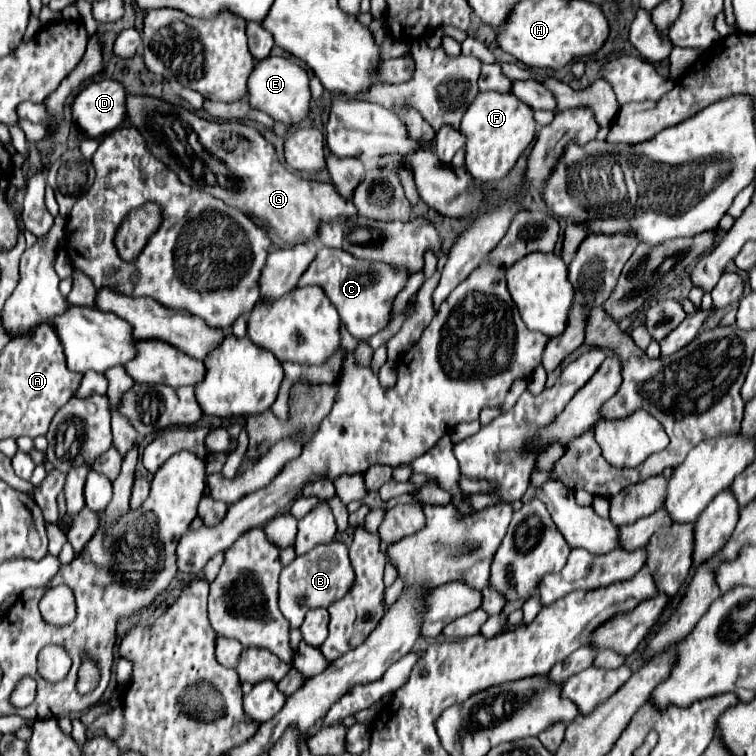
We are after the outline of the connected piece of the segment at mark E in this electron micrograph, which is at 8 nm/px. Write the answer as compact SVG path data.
M269 56L257 62L251 78L249 78L249 104L265 114L269 114L275 122L295 126L309 116L311 108L311 90L307 70L289 58Z

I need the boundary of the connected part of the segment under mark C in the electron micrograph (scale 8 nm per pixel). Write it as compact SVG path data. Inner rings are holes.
M323 246L315 260L309 264L309 268L303 272L303 276L297 282L297 288L317 284L325 290L327 298L337 306L345 328L349 334L357 340L367 340L373 334L377 334L381 328L385 328L391 320L391 304L399 290L407 282L407 274L393 274L389 266L381 266L381 262L365 262L359 258L353 258L345 250L337 248L327 248Z

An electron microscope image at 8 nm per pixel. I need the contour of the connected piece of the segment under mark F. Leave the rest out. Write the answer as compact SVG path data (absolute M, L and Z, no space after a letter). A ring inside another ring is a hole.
M479 92L465 118L461 120L461 132L467 136L467 170L477 182L495 182L509 174L523 150L535 138L533 108L521 102L513 92Z

